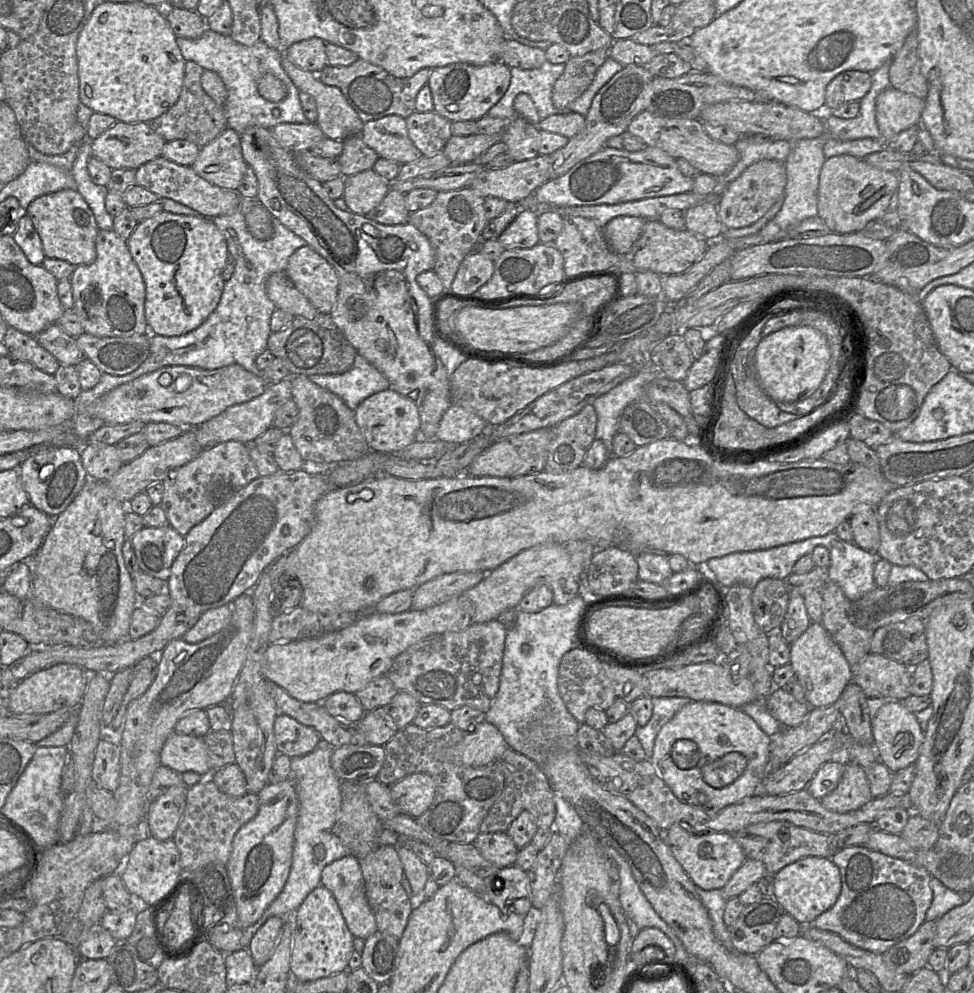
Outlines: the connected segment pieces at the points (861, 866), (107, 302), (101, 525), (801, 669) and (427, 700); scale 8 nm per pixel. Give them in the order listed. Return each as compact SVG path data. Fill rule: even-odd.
M850 846L831 855L831 860L841 874L841 893L835 905L818 916L812 925L820 930L839 935L847 943L878 954L911 937L925 922L933 892L930 887L931 875L924 868L890 857L864 846Z
M100 230L96 238L96 252L94 263L75 267L70 278L73 293L72 310L80 318L85 332L97 337L130 337L148 334L149 327L145 318L145 283L130 254L127 240L119 237L114 230Z
M88 479L67 508L53 519L41 547L31 557L32 599L89 622L103 645L129 639L131 616L139 596L128 571L122 546L126 505L114 496L107 481Z
M812 622L808 629L790 645L789 664L811 708L825 708L836 703L846 686L852 681L850 664L821 623Z
M498 619L473 624L458 632L434 634L398 655L386 675L399 692L412 695L421 705L439 705L450 712L470 706L486 713L499 690L505 639L506 627Z

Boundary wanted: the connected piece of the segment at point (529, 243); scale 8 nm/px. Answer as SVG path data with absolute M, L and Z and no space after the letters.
M521 206L515 220L499 236L505 250L530 249L540 243L538 236L538 213Z

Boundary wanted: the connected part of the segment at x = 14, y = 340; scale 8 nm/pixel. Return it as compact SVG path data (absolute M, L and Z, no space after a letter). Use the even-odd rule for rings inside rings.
M8 327L3 343L16 359L30 363L44 373L54 375L60 365L34 336L13 327Z

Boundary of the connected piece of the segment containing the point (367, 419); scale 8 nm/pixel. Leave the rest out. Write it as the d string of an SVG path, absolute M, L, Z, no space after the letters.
M392 388L364 399L354 411L354 418L373 452L399 453L420 438L420 417L415 403Z

